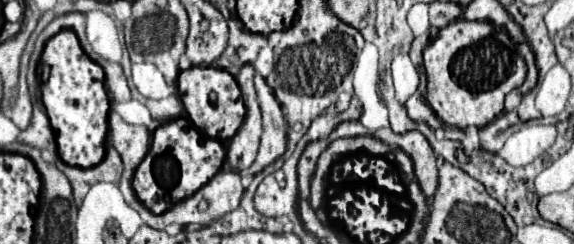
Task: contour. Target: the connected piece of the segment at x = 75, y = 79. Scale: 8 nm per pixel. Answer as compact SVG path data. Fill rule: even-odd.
M62 29L46 43L38 63L38 79L42 87L42 103L48 111L62 161L76 167L98 165L106 151L110 101L104 87L102 67L82 51L72 29Z

